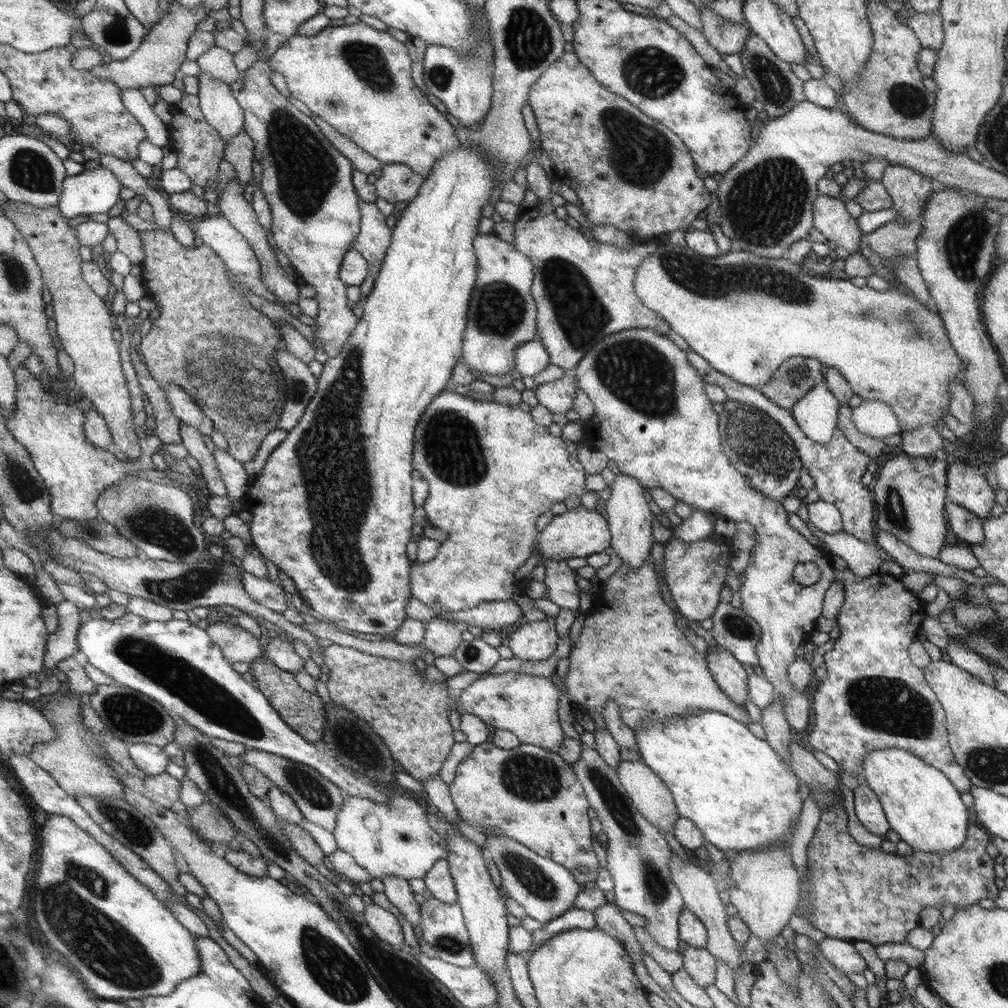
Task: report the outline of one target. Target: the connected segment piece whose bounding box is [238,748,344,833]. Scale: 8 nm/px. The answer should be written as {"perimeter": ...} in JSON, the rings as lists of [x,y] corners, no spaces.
{"perimeter":[[[246,748],[244,753],[238,755],[238,757],[240,764],[256,767],[270,779],[273,785],[276,785],[286,795],[290,796],[305,820],[322,826],[328,832],[334,832],[336,818],[344,805],[344,793],[331,779],[326,778],[311,766],[306,766],[304,763],[296,762],[290,758],[282,758],[278,754],[268,754],[261,750]]]}

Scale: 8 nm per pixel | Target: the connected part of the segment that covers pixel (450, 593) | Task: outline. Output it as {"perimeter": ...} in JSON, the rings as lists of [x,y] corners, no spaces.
{"perimeter":[[[452,389],[444,390],[439,397],[435,397],[435,400],[427,406],[427,410],[424,412],[423,417],[420,418],[416,428],[415,468],[427,480],[429,485],[429,496],[423,507],[427,512],[426,518],[434,526],[446,528],[450,540],[444,540],[444,542],[440,543],[437,554],[444,554],[444,556],[436,556],[432,561],[422,564],[411,571],[411,592],[412,597],[417,598],[420,602],[424,602],[436,614],[440,612],[455,613],[474,608],[483,602],[512,599],[514,587],[516,587],[516,572],[532,556],[532,550],[534,550],[534,542],[536,542],[536,536],[538,536],[538,528],[536,528],[538,517],[550,511],[552,504],[565,501],[568,499],[568,496],[572,495],[581,498],[583,494],[588,492],[584,487],[587,476],[586,468],[579,462],[577,456],[573,456],[564,448],[564,442],[560,438],[556,438],[556,436],[550,436],[548,430],[549,428],[538,426],[532,420],[530,412],[522,412],[522,409],[518,408],[518,405],[502,406],[502,404],[496,404],[496,401],[478,402],[478,400],[472,400],[471,397],[456,393]]]}

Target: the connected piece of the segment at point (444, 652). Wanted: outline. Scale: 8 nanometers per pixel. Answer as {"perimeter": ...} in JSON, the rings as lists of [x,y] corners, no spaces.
{"perimeter":[[[435,616],[425,629],[423,644],[436,657],[450,656],[462,642],[462,633],[454,625],[454,620]]]}

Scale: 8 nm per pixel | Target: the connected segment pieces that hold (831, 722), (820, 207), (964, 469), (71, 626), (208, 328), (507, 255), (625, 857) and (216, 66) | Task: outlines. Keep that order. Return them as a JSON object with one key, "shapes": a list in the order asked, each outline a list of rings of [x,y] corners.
{"shapes":[[[[846,568],[836,574],[835,580],[840,581],[844,589],[843,607],[838,616],[841,634],[834,640],[835,647],[823,654],[828,677],[820,681],[814,694],[815,720],[814,729],[808,736],[810,746],[833,758],[841,773],[855,773],[860,780],[864,757],[868,753],[898,747],[943,771],[960,792],[970,792],[970,779],[956,762],[954,753],[948,746],[944,708],[937,700],[936,693],[926,684],[922,669],[916,668],[908,658],[908,646],[917,640],[916,636],[921,632],[920,626],[924,618],[922,602],[918,598],[914,602],[912,592],[888,574],[877,572],[867,578],[858,579]]],[[[819,195],[812,213],[814,227],[827,240],[840,248],[845,248],[850,255],[859,251],[863,233],[858,226],[858,219],[848,213],[845,203],[839,197]]],[[[956,460],[948,470],[948,499],[956,505],[966,507],[980,519],[990,517],[995,505],[996,492],[988,486],[985,473]]],[[[64,601],[57,605],[59,614],[59,628],[51,634],[45,668],[58,670],[61,662],[73,657],[80,649],[80,628],[84,623],[80,606],[71,601]]],[[[170,229],[143,231],[140,239],[144,245],[141,282],[149,290],[147,296],[160,307],[160,316],[143,340],[139,354],[162,391],[166,392],[170,383],[182,387],[202,413],[213,421],[213,428],[222,432],[229,444],[227,452],[237,462],[250,462],[256,456],[262,438],[277,430],[287,400],[284,374],[276,362],[276,351],[283,346],[281,330],[269,317],[250,306],[247,296],[233,286],[226,275],[226,263],[210,246],[186,248],[174,238]]],[[[494,234],[476,235],[475,248],[479,276],[472,293],[462,360],[478,372],[505,376],[516,367],[516,348],[538,337],[538,307],[531,293],[535,266],[516,244]]],[[[582,743],[581,748],[580,758],[571,766],[603,827],[606,864],[614,882],[610,898],[618,907],[644,918],[643,928],[660,949],[678,952],[681,941],[679,917],[685,904],[683,894],[672,878],[670,844],[656,826],[640,814],[619,779],[617,770],[604,762],[595,746]]],[[[217,45],[198,56],[195,61],[200,71],[225,84],[230,85],[242,77],[242,73],[234,65],[233,54]]]]}

